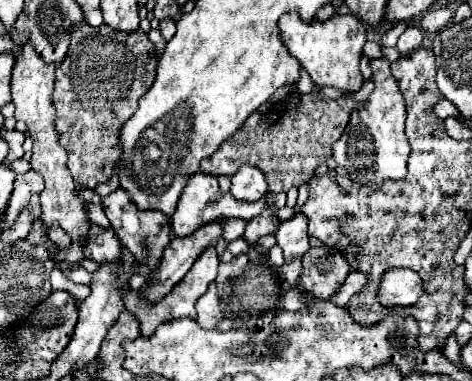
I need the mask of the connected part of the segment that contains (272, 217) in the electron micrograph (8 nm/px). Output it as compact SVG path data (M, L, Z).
M264 207L262 213L254 219L250 219L246 223L246 233L244 239L254 245L258 237L262 235L274 235L274 231L280 227L280 219L278 219L278 209L276 207Z

